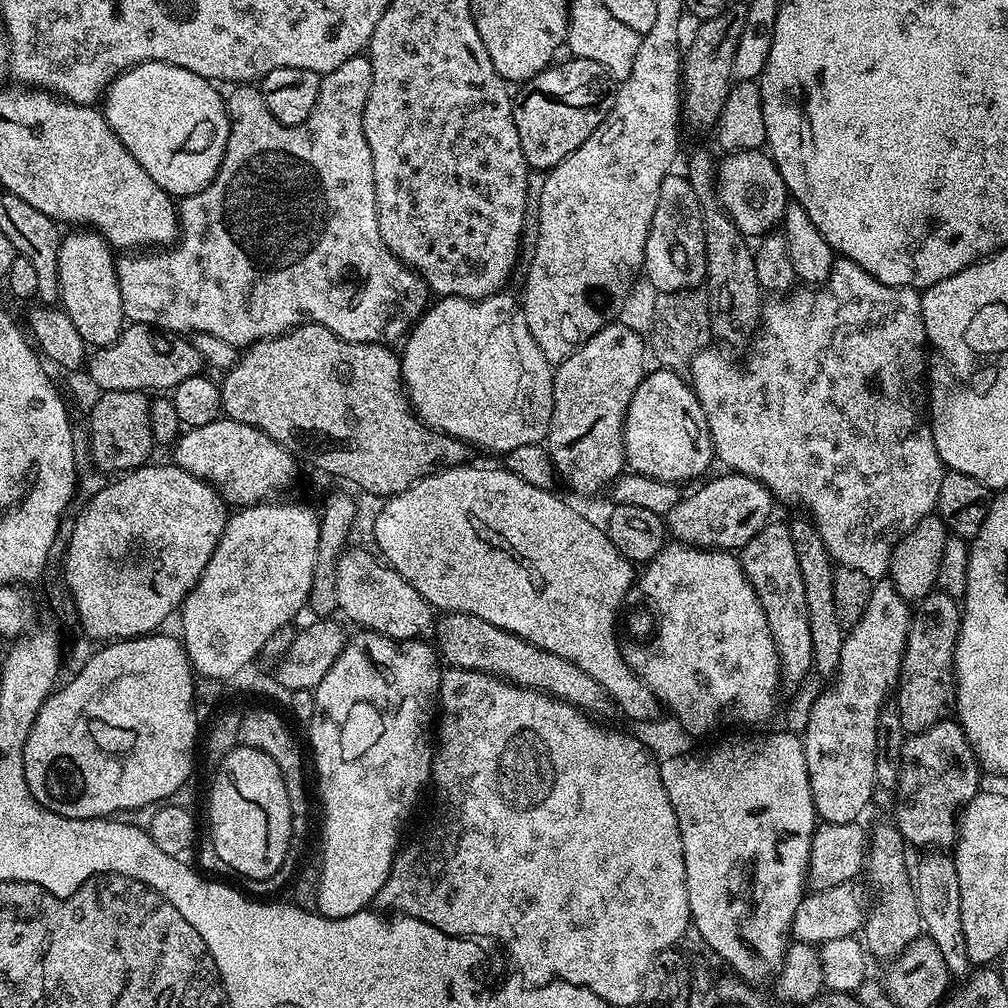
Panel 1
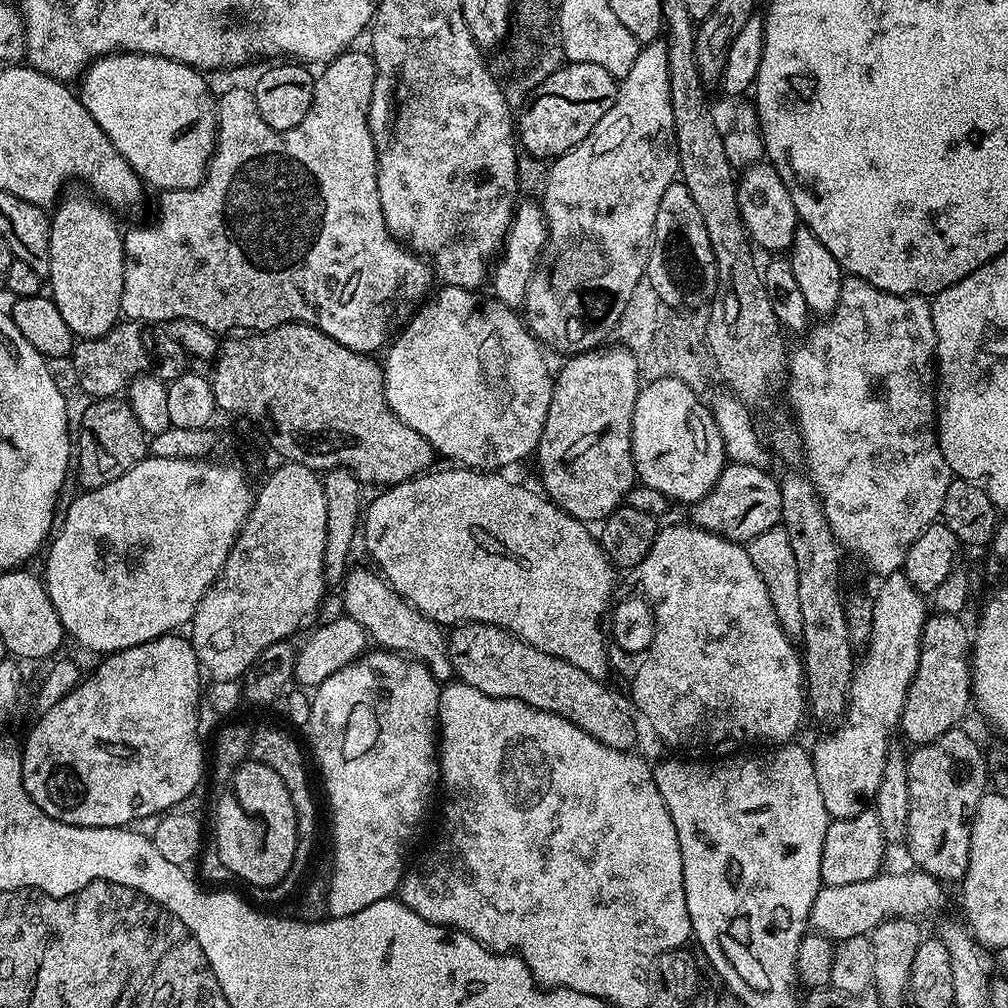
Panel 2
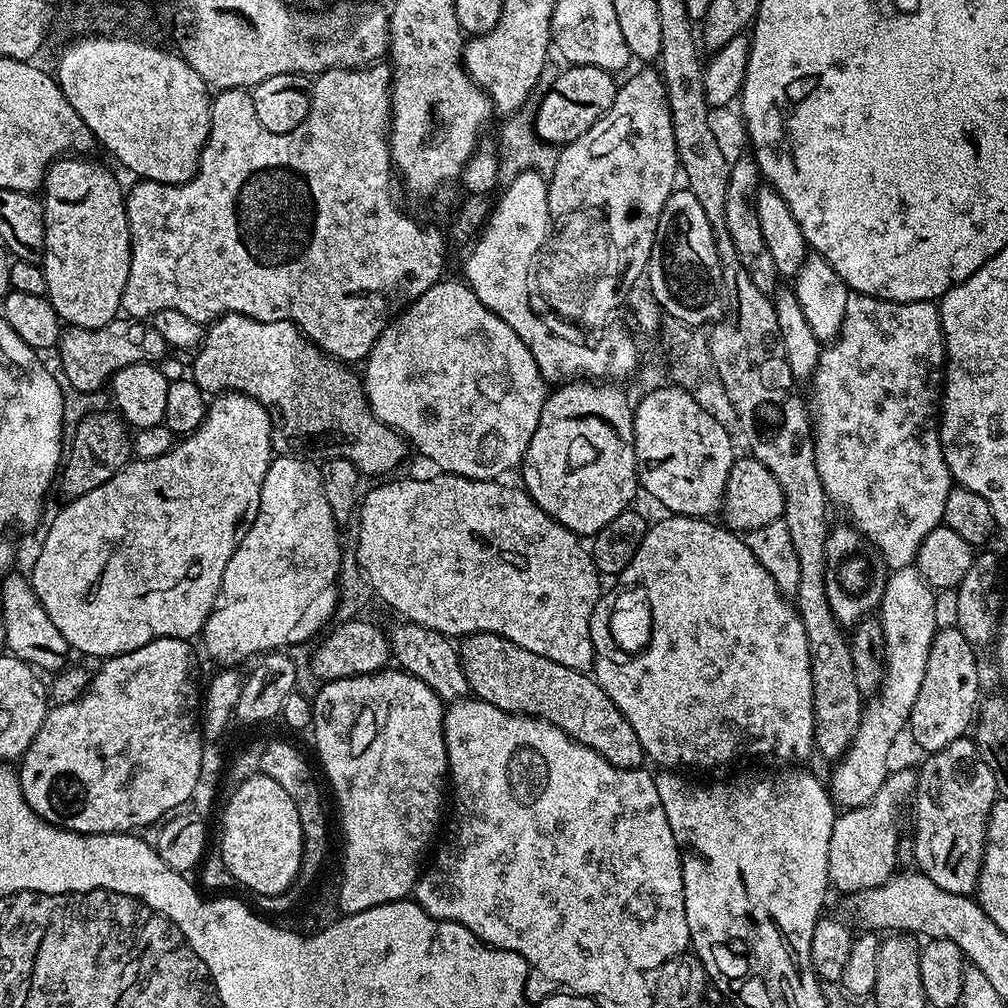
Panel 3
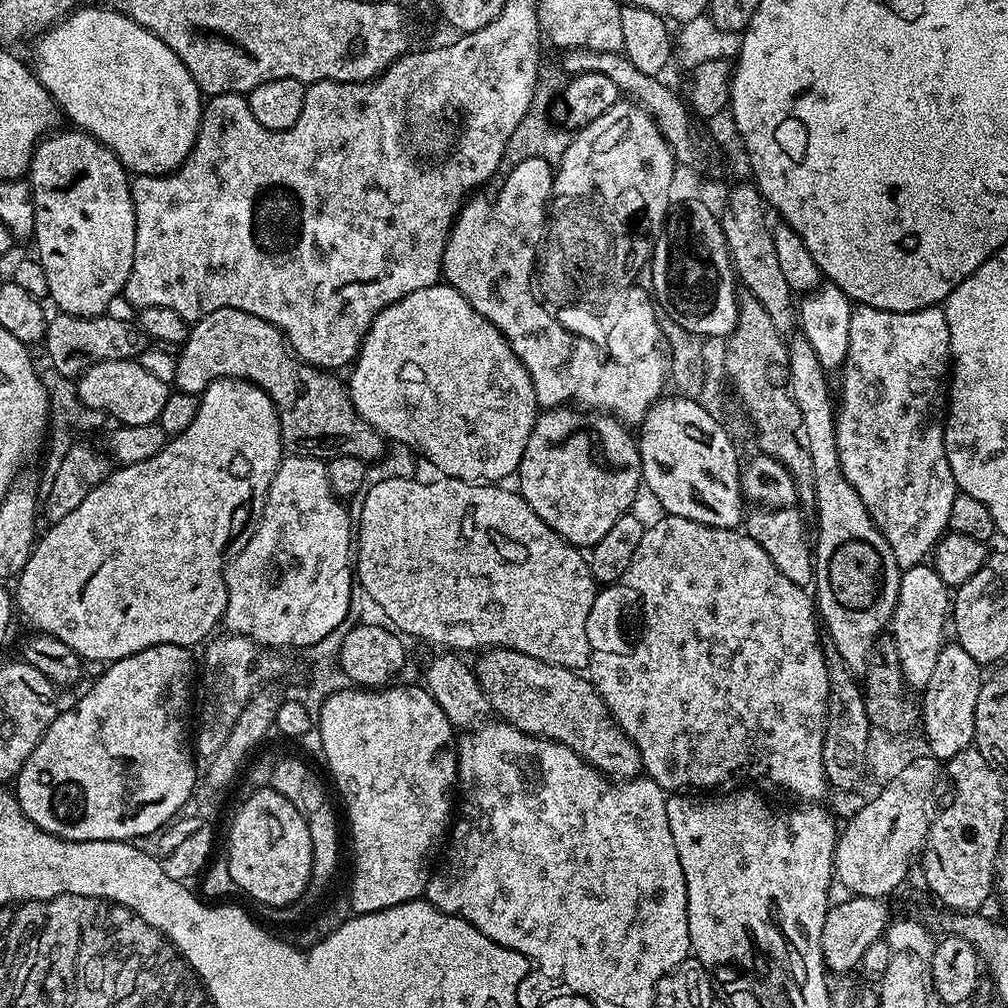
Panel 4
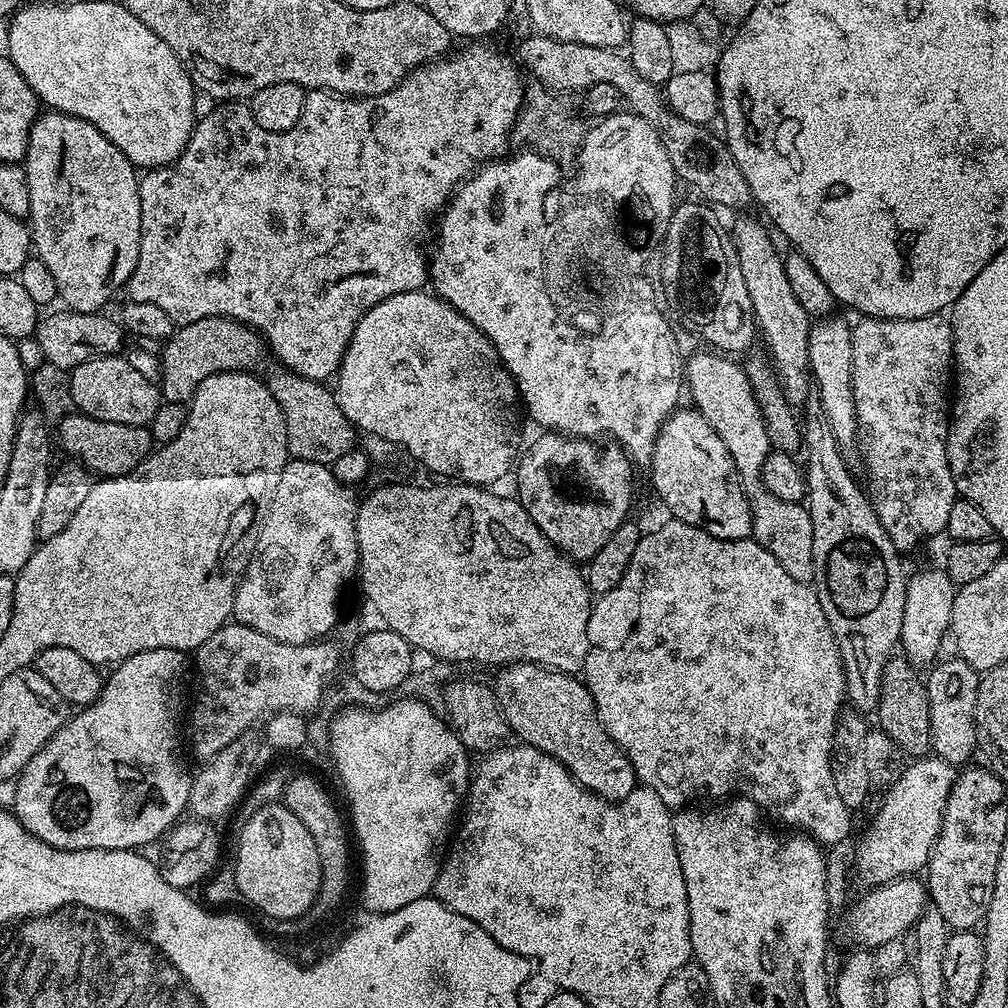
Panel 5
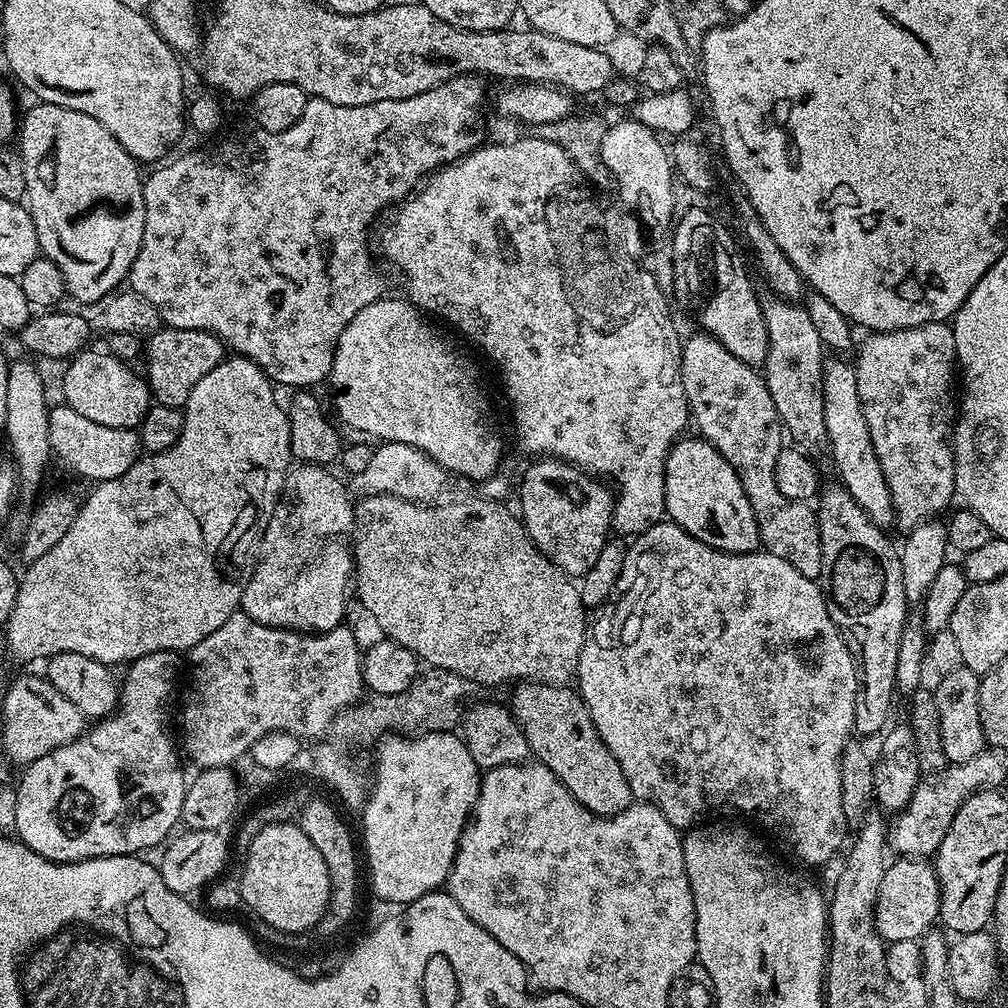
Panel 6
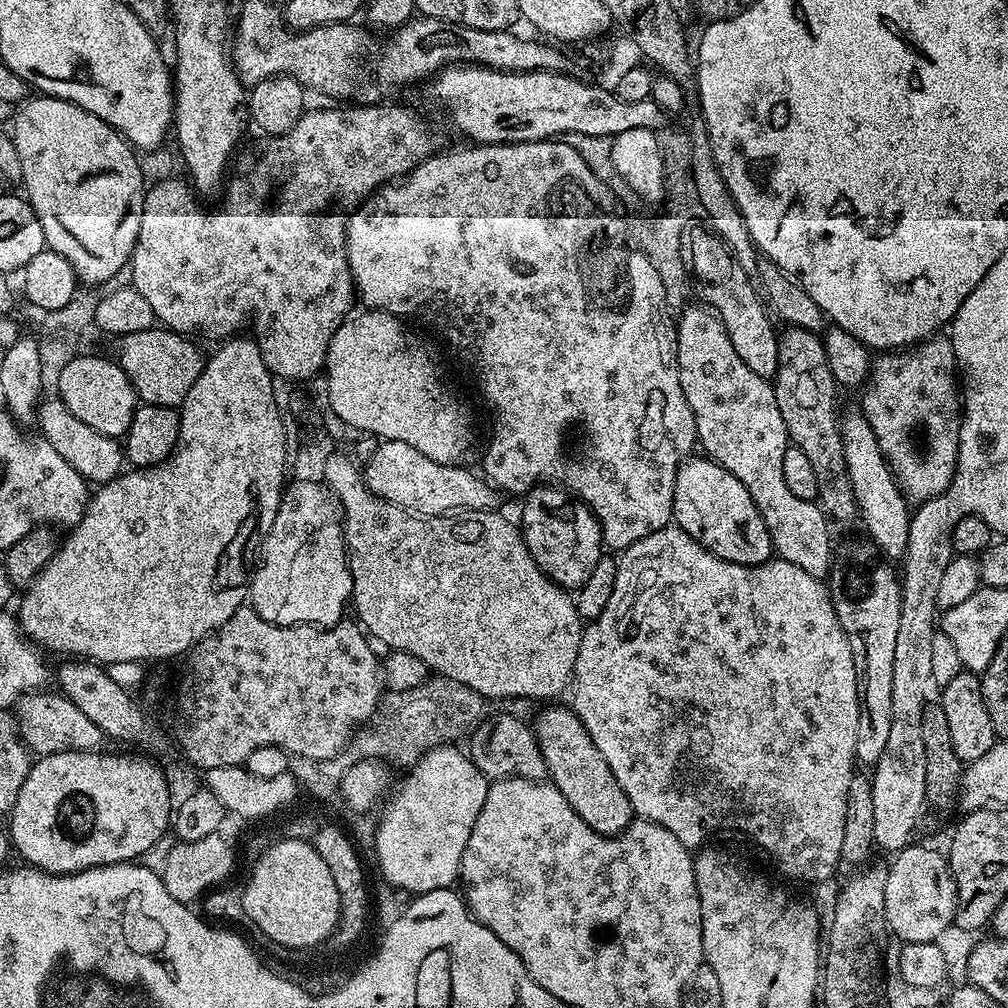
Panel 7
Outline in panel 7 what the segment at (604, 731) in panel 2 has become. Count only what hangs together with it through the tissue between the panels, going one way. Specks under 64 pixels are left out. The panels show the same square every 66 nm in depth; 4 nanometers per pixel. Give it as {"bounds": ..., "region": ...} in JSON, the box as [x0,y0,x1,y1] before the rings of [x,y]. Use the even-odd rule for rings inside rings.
{"bounds":[534,702,634,836],"region":[[[560,702],[541,707],[544,709],[537,714],[534,723],[536,741],[546,762],[547,779],[556,785],[562,798],[574,806],[586,826],[603,836],[618,836],[634,819],[630,798],[626,798],[626,790],[618,786],[618,778],[614,778],[614,770],[606,766],[606,758],[598,754],[598,746],[594,746],[594,738],[590,738],[586,726],[582,726],[578,714],[571,707],[564,705],[563,708],[556,703]]]}

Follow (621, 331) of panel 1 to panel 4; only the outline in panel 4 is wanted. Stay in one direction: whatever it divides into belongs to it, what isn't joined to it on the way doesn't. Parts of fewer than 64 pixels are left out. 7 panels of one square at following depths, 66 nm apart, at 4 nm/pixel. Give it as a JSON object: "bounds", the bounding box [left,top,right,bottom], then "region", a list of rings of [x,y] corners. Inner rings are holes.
{"bounds":[518,406,641,550],"region":[[[561,406],[541,411],[536,425],[526,442],[522,462],[518,469],[521,498],[550,526],[550,530],[581,550],[590,550],[610,531],[618,518],[629,515],[636,491],[641,491],[640,449],[635,435],[614,416],[597,414],[592,410],[581,410],[576,406]]]}

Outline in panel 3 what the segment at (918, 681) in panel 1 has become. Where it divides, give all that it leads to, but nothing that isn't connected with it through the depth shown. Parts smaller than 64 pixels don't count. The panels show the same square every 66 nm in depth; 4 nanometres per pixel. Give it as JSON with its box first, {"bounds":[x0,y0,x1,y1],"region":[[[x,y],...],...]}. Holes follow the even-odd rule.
{"bounds":[907,628,982,753],"region":[[[942,628],[937,631],[930,646],[930,658],[926,658],[926,675],[922,677],[922,686],[918,689],[918,698],[914,698],[912,713],[908,719],[907,731],[912,732],[912,740],[921,748],[921,753],[940,752],[950,742],[965,739],[964,732],[973,727],[978,705],[982,700],[980,694],[980,668],[976,665],[977,649],[965,638],[959,628]]]}

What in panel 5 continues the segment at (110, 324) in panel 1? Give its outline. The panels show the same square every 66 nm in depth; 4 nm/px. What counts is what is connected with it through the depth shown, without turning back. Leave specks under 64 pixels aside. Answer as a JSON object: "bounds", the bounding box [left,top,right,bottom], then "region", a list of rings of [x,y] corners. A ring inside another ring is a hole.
{"bounds":[23,110,142,312],"region":[[[48,110],[37,115],[36,121],[32,123],[32,129],[28,135],[28,151],[26,159],[23,161],[24,169],[28,175],[28,185],[30,186],[30,235],[32,237],[32,248],[34,249],[35,259],[46,262],[46,266],[50,270],[50,274],[54,274],[54,286],[56,287],[57,297],[62,301],[65,300],[67,307],[74,312],[100,312],[103,304],[115,294],[116,291],[123,289],[128,283],[128,279],[134,274],[134,266],[138,262],[138,250],[140,249],[140,231],[142,230],[142,202],[140,201],[140,176],[135,164],[131,164],[126,158],[126,154],[122,154],[122,150],[118,150],[118,146],[114,146],[114,142],[110,142],[110,138],[106,138],[106,134],[102,134],[102,130],[98,130],[90,122],[86,122],[77,116],[68,116],[64,112]]]}

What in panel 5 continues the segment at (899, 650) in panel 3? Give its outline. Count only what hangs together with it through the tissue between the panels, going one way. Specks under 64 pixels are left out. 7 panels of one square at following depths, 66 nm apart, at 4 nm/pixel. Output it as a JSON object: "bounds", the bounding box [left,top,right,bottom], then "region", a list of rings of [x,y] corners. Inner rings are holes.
{"bounds":[899,567,957,665],"region":[[[943,567],[928,568],[909,579],[899,647],[913,665],[931,665],[940,656],[942,634],[949,632],[952,626],[956,589],[957,585],[952,583]]]}

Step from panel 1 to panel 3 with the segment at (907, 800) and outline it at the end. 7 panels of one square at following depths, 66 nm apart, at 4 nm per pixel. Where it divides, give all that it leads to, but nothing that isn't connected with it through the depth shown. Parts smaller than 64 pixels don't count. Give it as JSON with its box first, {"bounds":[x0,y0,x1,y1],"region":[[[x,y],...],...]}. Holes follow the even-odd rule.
{"bounds":[912,738,998,896],"region":[[[972,738],[950,742],[950,746],[940,752],[925,755],[923,759],[924,765],[916,772],[914,793],[916,837],[912,840],[912,852],[916,855],[915,867],[926,878],[930,878],[934,886],[942,886],[942,890],[950,890],[950,894],[967,896],[975,893],[980,877],[988,815],[998,799],[995,776],[986,766],[982,754],[976,748],[976,741]]]}

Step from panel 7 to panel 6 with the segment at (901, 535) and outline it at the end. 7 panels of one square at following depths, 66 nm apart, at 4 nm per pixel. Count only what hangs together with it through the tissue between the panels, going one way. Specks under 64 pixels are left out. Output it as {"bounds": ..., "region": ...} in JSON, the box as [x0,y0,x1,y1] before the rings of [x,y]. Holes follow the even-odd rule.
{"bounds":[821,358,896,530],"region":[[[828,358],[824,361],[824,373],[821,380],[822,402],[825,410],[825,426],[828,434],[827,449],[832,450],[832,462],[836,466],[839,483],[846,490],[850,490],[850,496],[866,510],[866,514],[878,527],[888,530],[895,525],[896,511],[890,494],[890,486],[882,474],[882,462],[878,462],[878,454],[874,450],[874,442],[870,438],[870,426],[866,426],[866,414],[862,414],[862,402],[858,398],[858,378],[855,367],[848,364],[844,358]]]}

